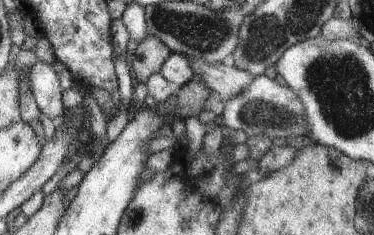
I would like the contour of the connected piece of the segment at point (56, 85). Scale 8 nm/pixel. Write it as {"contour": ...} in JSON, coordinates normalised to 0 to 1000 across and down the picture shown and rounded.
{"contour":[[[102,260],[78,306],[86,404],[102,464],[136,511],[171,489],[168,387],[139,277]]]}

